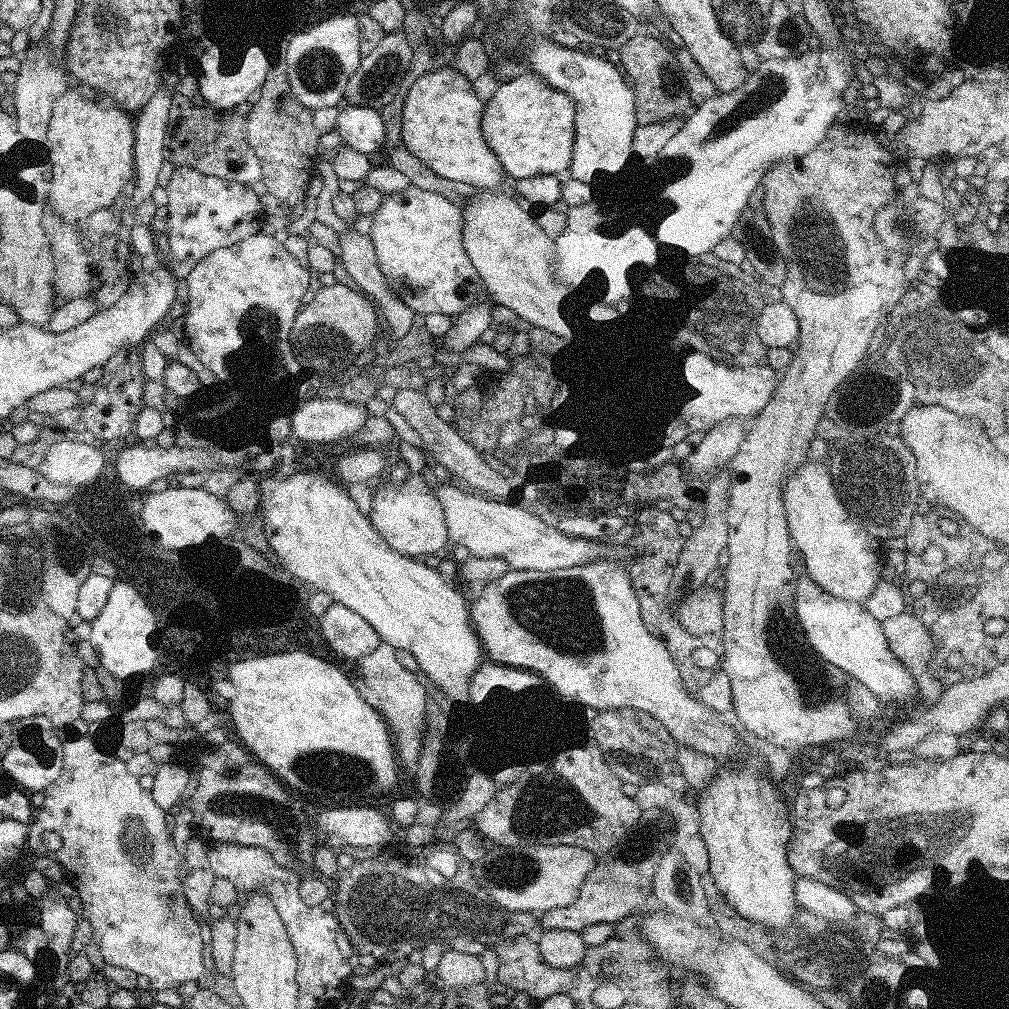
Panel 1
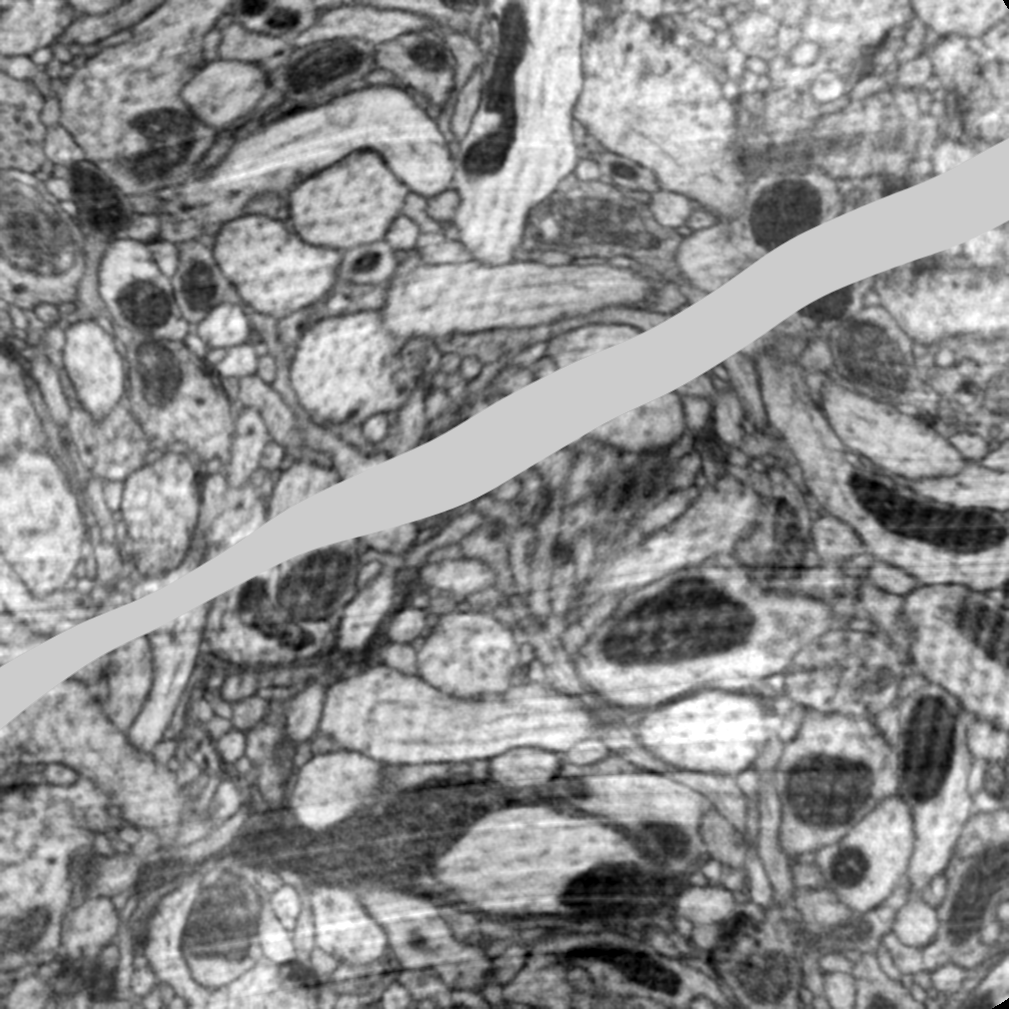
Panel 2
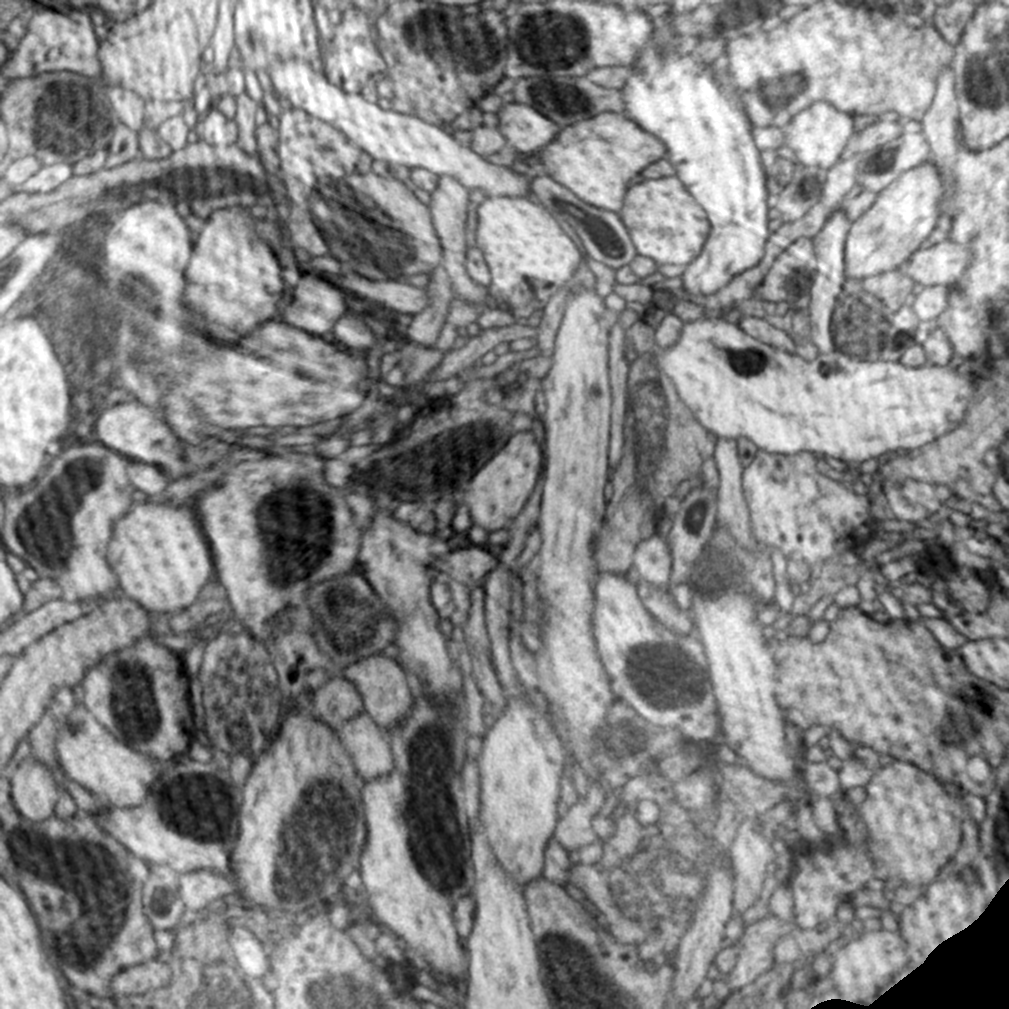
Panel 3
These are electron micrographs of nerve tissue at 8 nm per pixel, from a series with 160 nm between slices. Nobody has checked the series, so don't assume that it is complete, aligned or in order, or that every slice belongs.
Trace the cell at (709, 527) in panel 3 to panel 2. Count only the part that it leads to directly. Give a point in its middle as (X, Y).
(628, 175)

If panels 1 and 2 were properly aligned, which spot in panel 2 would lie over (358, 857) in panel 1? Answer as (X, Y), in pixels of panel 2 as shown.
(708, 942)

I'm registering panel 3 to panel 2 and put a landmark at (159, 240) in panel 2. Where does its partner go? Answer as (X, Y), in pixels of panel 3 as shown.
(643, 74)

